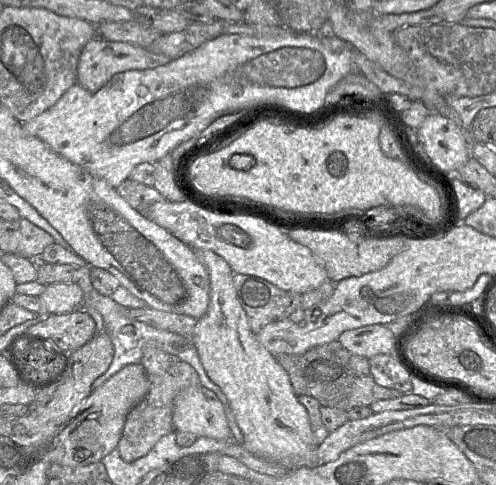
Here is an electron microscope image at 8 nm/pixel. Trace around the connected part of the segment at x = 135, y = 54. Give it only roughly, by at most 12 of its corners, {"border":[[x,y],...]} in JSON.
{"border":[[92,38],[77,82],[95,93],[129,70],[171,60],[128,42]]}

